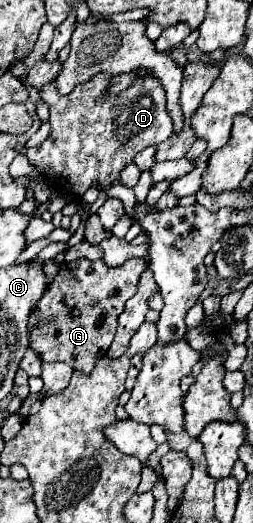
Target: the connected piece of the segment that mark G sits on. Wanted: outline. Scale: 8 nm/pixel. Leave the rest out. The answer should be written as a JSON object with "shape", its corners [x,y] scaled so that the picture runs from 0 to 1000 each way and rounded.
{"shape":[[[522,493],[458,512],[419,512],[403,497],[308,497],[300,505],[245,505],[237,524],[158,570],[150,593],[182,616],[174,623],[126,631],[119,665],[174,692],[253,692],[292,707],[356,715],[379,688],[419,681],[490,581],[530,566],[553,524],[577,512],[585,505],[569,493]]]}

